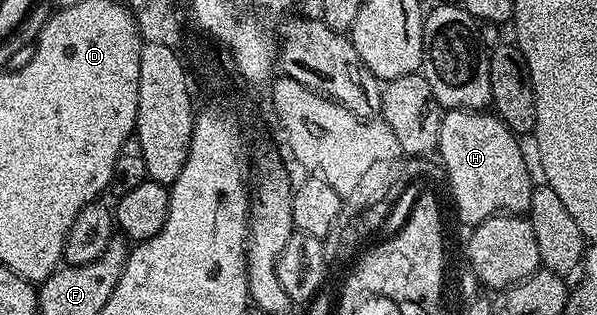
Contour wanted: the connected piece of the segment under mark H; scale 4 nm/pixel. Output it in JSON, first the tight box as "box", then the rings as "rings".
{"box":[439,110,534,225],"rings":[[[445,110],[441,114],[439,162],[446,172],[447,185],[452,186],[452,199],[462,222],[475,225],[491,215],[528,212],[534,180],[519,141],[496,113]]]}

